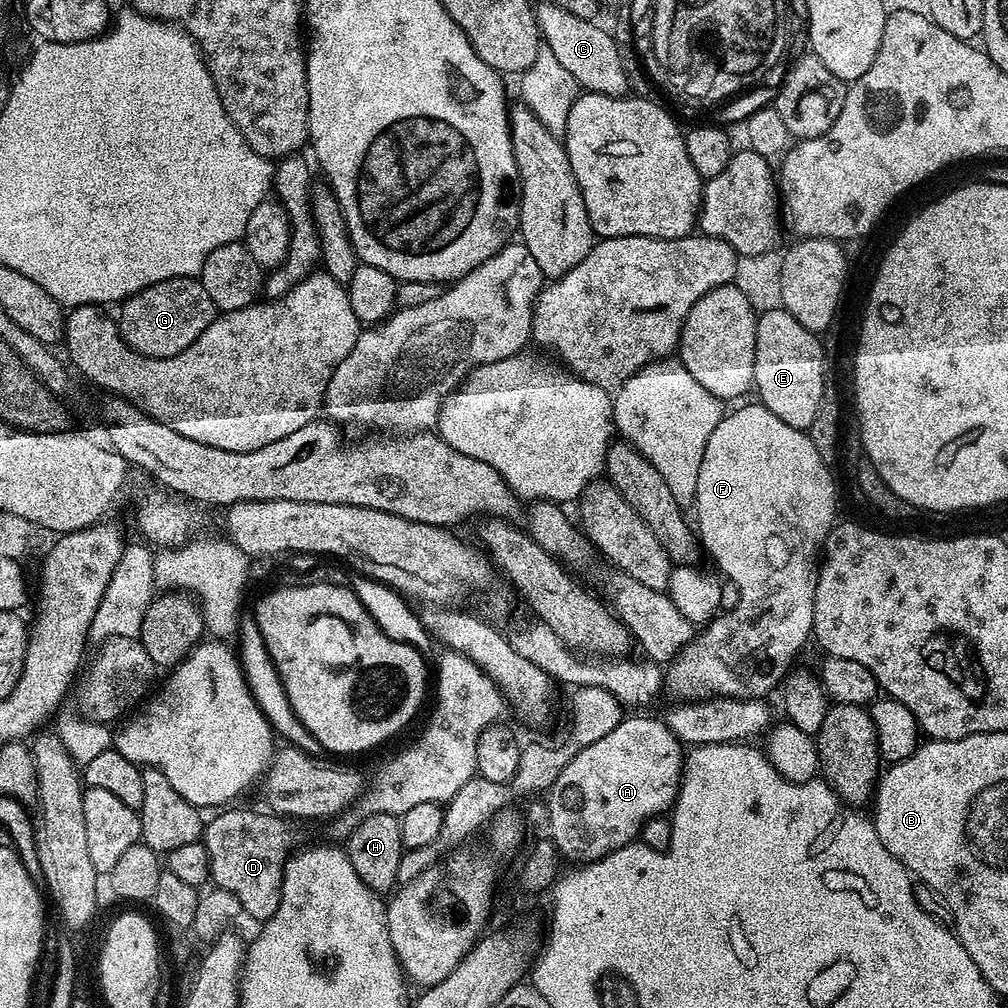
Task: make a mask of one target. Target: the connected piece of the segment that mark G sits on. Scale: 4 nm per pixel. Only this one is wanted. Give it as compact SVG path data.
M179 276L166 282L158 282L129 296L123 301L120 310L118 327L122 339L134 351L154 358L170 358L174 354L182 354L182 350L194 343L198 334L202 334L202 330L206 330L206 326L210 326L210 322L218 315L218 309L199 279L191 276Z

